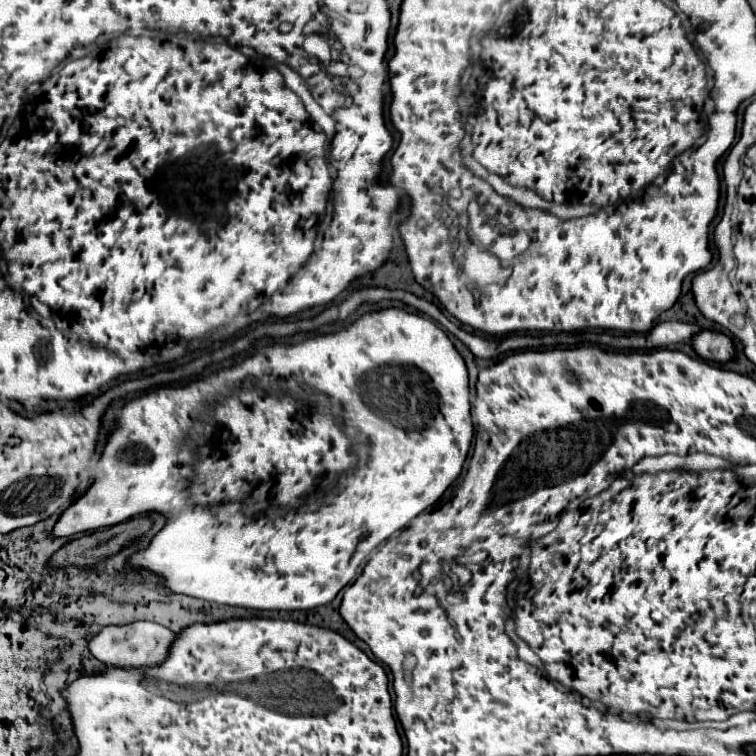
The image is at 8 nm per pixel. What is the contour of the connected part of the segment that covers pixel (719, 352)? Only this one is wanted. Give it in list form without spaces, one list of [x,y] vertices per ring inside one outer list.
[[[701,330],[693,334],[691,346],[701,358],[711,362],[727,362],[735,356],[733,342],[725,334],[713,332],[713,330]]]

